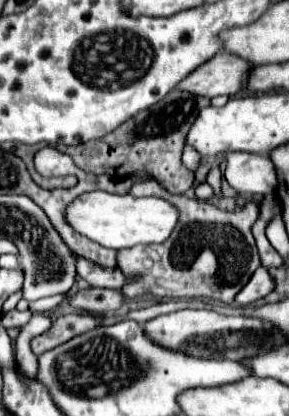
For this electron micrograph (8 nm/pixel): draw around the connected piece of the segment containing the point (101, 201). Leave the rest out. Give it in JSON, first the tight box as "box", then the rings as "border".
{"box":[67,191,179,249],"border":[[[91,191],[77,197],[67,207],[67,221],[81,235],[107,249],[129,249],[135,245],[163,243],[173,233],[179,223],[179,209],[159,197],[133,197],[133,195],[113,195],[107,191]]]}

